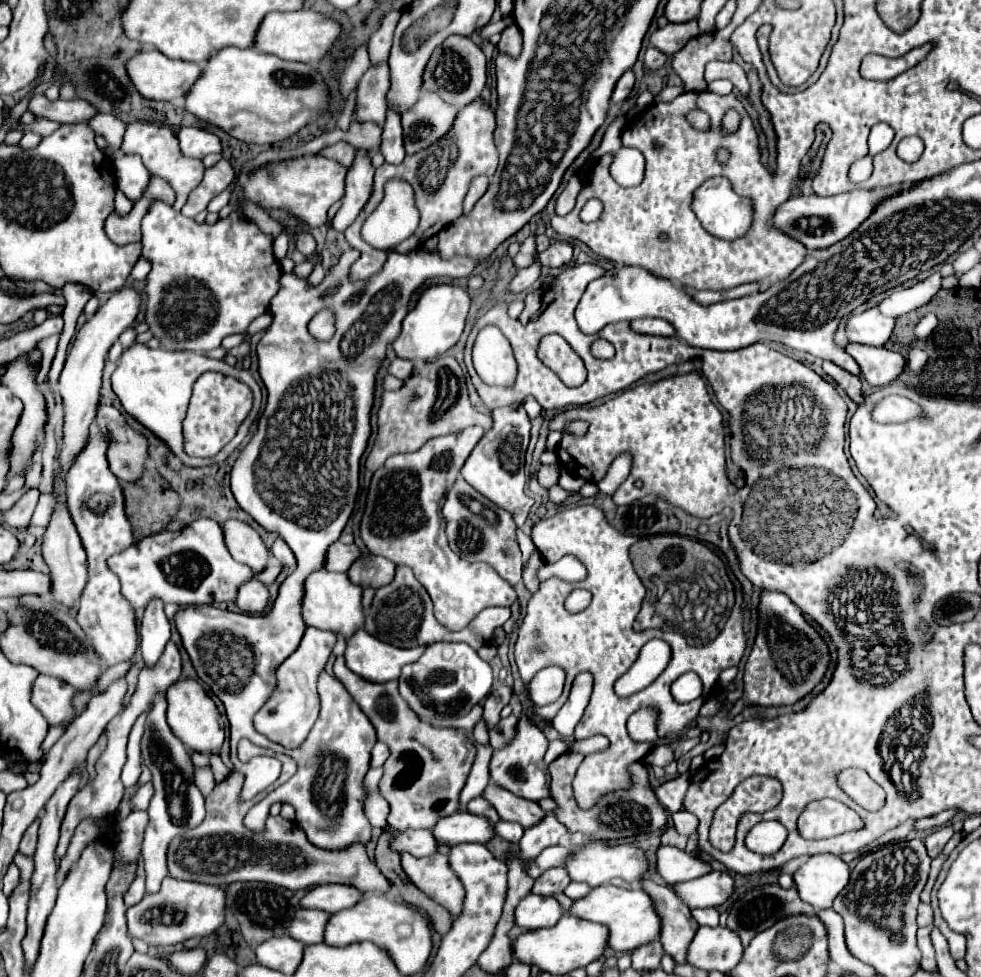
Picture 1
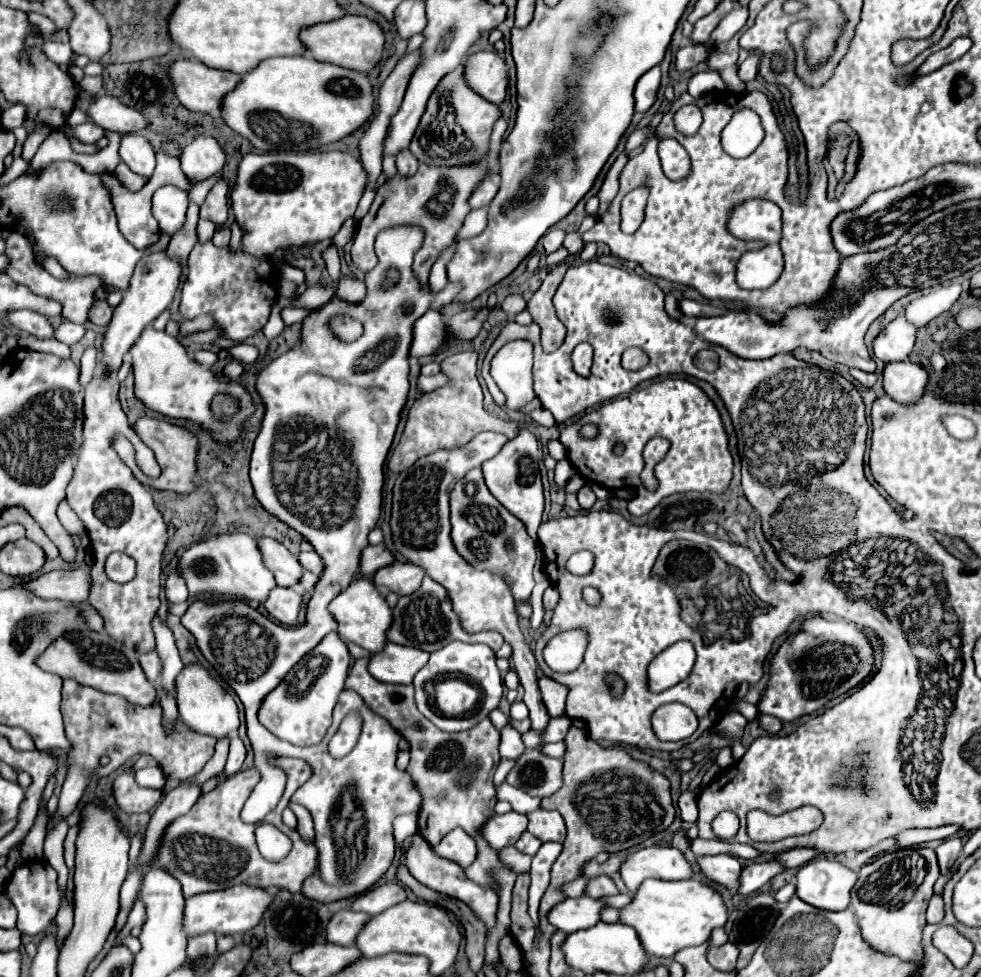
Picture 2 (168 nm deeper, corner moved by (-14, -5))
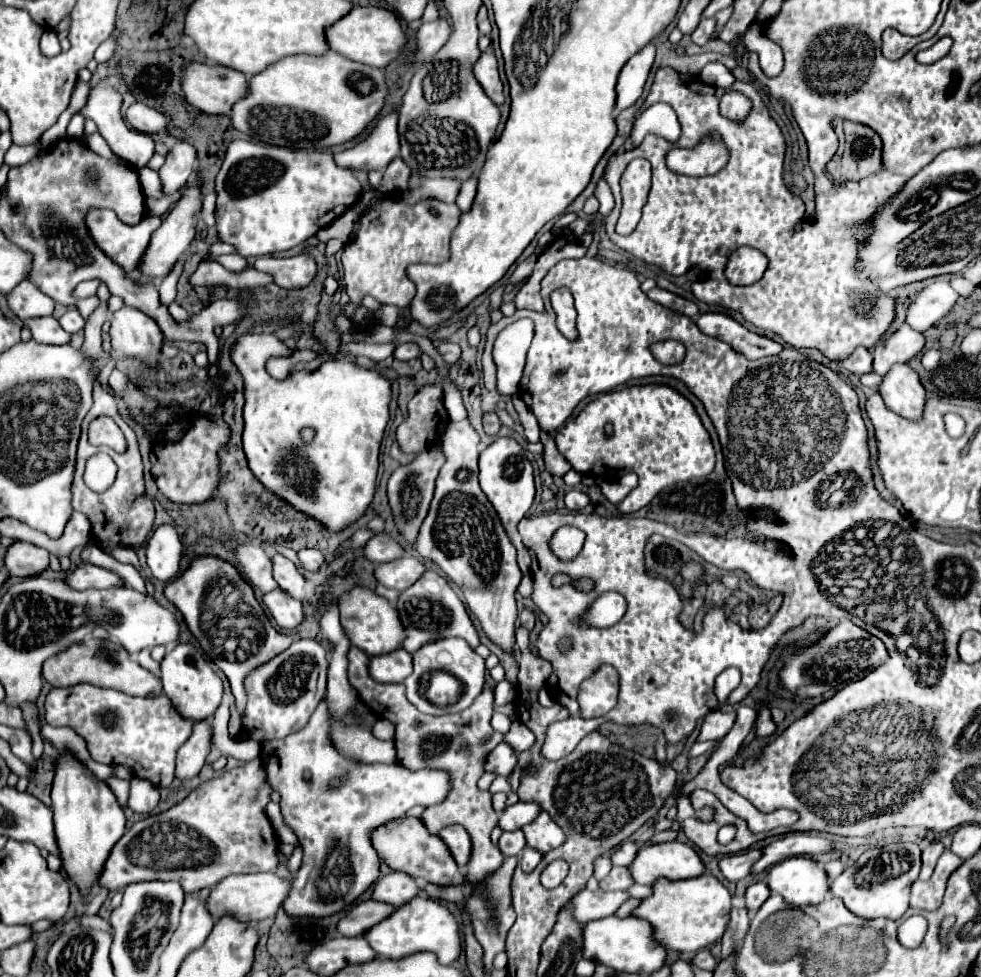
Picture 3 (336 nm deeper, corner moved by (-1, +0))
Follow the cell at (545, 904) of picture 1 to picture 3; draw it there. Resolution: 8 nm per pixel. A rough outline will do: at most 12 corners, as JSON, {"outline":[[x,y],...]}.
{"outline":[[581,890],[567,906],[581,924],[613,916],[627,892]]}

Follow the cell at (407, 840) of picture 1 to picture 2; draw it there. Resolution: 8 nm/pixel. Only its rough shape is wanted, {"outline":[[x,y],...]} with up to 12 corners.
{"outline":[[462,829],[450,831],[436,853],[458,863],[472,865],[476,841]]}

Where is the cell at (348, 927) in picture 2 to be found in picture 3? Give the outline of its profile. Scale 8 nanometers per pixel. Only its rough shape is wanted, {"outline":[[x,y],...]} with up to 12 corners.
{"outline":[[363,900],[339,920],[341,936],[359,936],[395,908]]}

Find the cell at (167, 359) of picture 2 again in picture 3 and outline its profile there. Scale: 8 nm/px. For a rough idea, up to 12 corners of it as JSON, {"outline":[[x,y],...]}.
{"outline":[[123,306],[113,314],[113,352],[159,366],[155,320]]}

